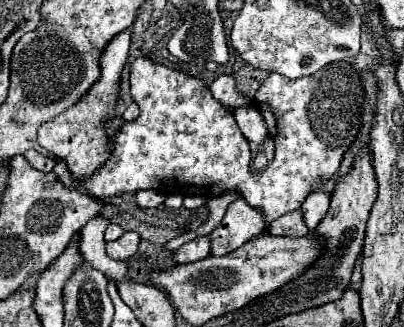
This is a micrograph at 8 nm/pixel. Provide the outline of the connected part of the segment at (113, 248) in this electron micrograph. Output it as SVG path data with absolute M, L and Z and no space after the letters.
M125 231L119 239L107 243L107 255L109 255L111 259L121 259L121 261L125 261L125 259L129 259L131 255L137 253L139 239L141 239L141 237L139 237L135 231Z

